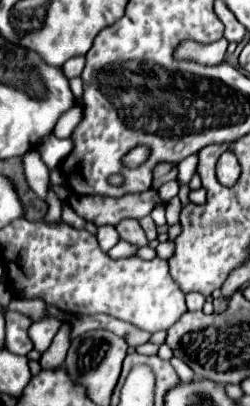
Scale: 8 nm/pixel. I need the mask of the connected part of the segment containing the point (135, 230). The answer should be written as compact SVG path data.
M124 218L122 222L118 222L116 230L118 230L120 238L126 240L126 242L132 242L132 244L136 244L136 246L146 246L146 244L148 244L142 226L140 226L138 220L134 220L134 218Z

